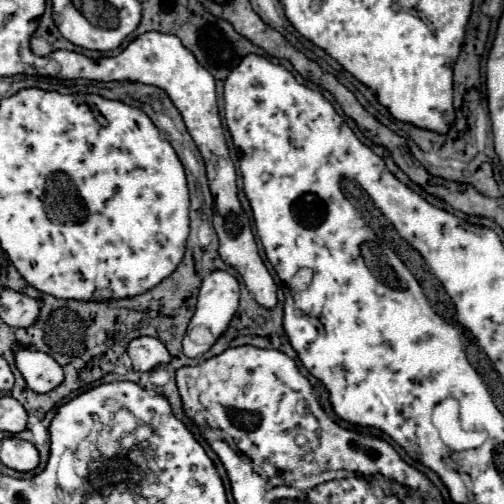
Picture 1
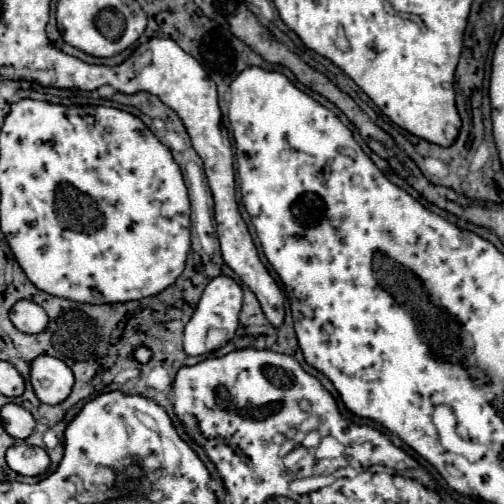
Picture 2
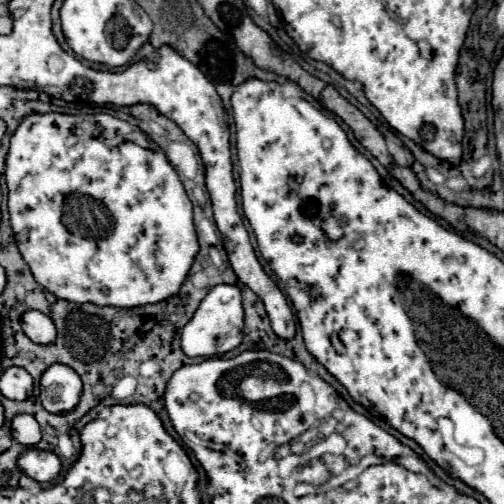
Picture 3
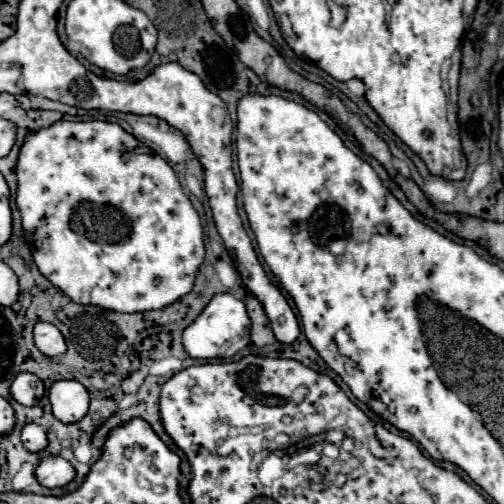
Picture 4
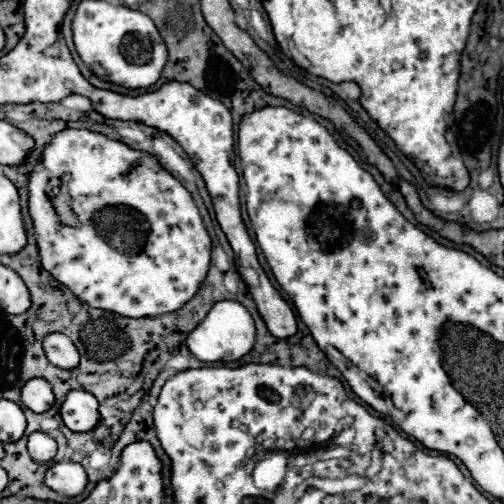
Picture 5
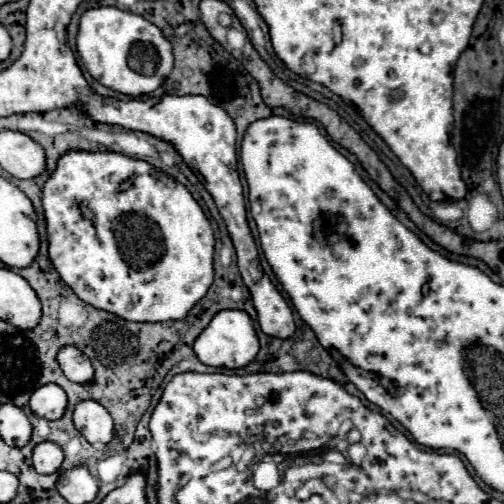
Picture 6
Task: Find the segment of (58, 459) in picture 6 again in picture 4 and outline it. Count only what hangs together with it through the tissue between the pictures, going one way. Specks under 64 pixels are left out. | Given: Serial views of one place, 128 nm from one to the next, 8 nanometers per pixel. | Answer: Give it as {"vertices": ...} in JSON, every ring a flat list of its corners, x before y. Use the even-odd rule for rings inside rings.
{"vertices":[[26,424,22,430,22,444,30,452,42,452,48,446,48,436,46,430,38,424]]}

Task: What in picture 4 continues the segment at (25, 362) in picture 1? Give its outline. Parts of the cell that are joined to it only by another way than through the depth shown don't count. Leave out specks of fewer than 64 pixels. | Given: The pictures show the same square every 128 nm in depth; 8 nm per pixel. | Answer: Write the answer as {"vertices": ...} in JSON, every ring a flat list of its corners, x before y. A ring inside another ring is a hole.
{"vertices":[[60,380,52,384,48,396,52,402,52,414,64,424,82,420,90,406,88,390,78,380]]}

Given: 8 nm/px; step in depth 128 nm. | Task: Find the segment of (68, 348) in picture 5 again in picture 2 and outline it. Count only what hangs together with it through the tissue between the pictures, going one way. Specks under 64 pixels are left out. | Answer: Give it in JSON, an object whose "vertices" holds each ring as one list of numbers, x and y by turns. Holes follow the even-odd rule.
{"vertices":[[20,300,10,312,10,320,24,334,40,334,48,326,48,314,32,300]]}

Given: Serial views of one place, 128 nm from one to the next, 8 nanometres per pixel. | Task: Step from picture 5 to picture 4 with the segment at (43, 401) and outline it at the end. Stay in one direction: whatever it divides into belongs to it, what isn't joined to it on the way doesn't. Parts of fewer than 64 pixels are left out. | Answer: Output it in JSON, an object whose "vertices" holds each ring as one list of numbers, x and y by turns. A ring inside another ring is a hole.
{"vertices":[[22,372,20,376,14,378,10,392,16,402,24,406,36,406,44,396,44,382,36,374]]}

